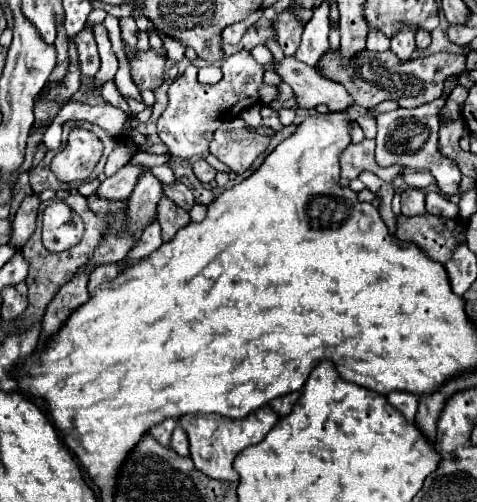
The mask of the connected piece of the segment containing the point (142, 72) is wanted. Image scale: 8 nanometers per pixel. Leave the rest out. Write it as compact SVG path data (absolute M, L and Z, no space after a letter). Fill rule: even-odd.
M126 49L126 53L128 53L128 59L130 59L130 65L132 65L132 79L134 79L134 83L140 87L140 89L156 89L162 81L164 81L164 77L166 77L166 69L164 69L164 61L166 61L166 51L162 49L162 51L156 51L156 49L148 49L148 51L136 51L136 53L130 53L128 49Z

